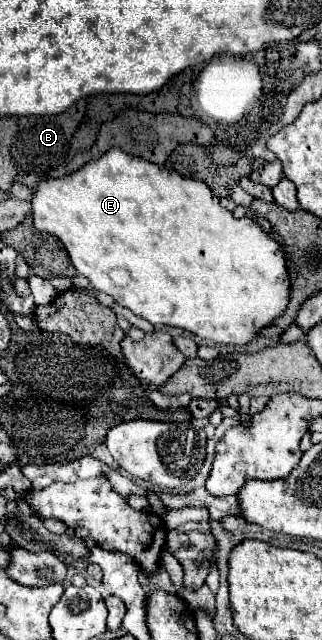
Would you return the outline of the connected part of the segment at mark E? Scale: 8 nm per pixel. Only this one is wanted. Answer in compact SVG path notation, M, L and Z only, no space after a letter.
M116 147L110 149L100 159L86 163L84 167L80 167L72 175L42 181L34 193L34 199L32 199L32 213L34 213L34 227L38 231L48 231L48 233L56 235L64 243L64 247L72 259L72 265L76 267L78 273L82 273L90 281L90 285L94 289L108 293L116 303L128 307L132 313L140 315L142 319L150 321L152 325L182 327L182 329L186 329L186 331L190 331L202 339L210 339L210 341L224 343L224 345L244 347L250 341L254 341L264 327L272 325L274 319L282 317L286 307L288 307L290 279L288 279L288 271L286 271L284 251L280 249L276 239L272 239L268 233L264 233L262 227L252 217L246 215L246 217L236 219L228 209L224 209L220 205L220 199L216 199L212 195L212 191L208 189L206 183L182 177L176 171L162 169L150 161L126 155L122 149L116 149Z

